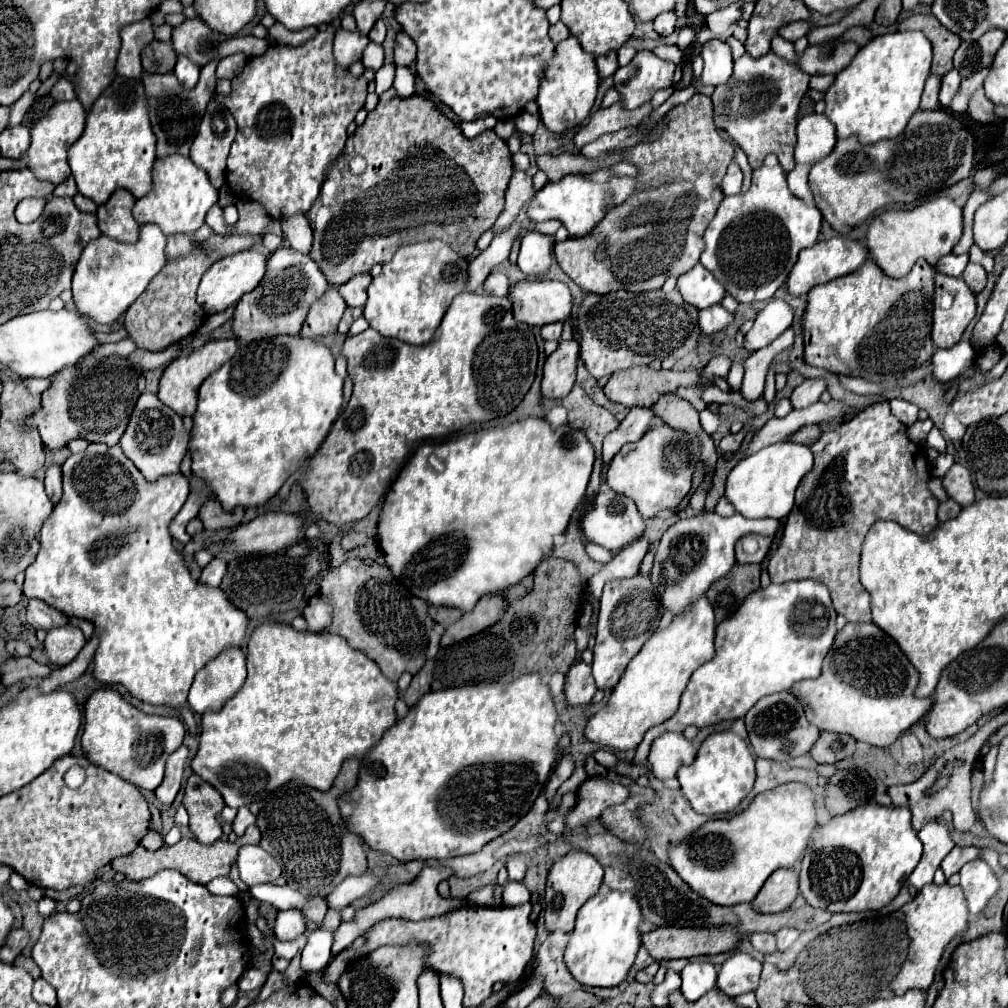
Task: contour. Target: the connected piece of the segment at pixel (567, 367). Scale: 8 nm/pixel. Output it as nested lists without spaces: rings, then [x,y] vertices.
[[[562,340],[558,350],[546,358],[542,394],[550,400],[564,398],[576,380],[576,364],[580,356],[580,346],[576,340]]]

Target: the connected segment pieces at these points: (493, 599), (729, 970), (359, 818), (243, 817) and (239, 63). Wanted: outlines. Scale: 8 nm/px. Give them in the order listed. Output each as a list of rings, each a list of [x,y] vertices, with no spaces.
[[[502,594],[496,596],[484,596],[476,604],[476,608],[468,614],[462,614],[460,620],[450,624],[440,640],[440,646],[446,648],[450,644],[456,644],[460,640],[470,638],[472,634],[478,634],[480,630],[486,630],[488,626],[496,624],[496,620],[504,614],[504,598]]]
[[[734,952],[720,968],[718,990],[728,998],[738,998],[742,994],[754,992],[760,984],[762,964],[744,952]]]
[[[538,672],[534,674],[522,674],[508,686],[496,686],[496,684],[478,684],[478,686],[462,686],[462,688],[448,688],[448,690],[438,690],[432,694],[426,694],[416,706],[410,708],[408,716],[398,720],[398,726],[392,726],[390,730],[384,732],[382,742],[378,742],[362,760],[360,764],[360,776],[358,784],[352,792],[344,794],[340,798],[340,810],[344,818],[348,818],[348,826],[352,826],[352,832],[364,838],[364,842],[376,850],[394,856],[400,862],[410,862],[410,860],[444,860],[452,856],[464,856],[478,852],[482,846],[486,846],[490,840],[498,838],[500,834],[508,832],[534,804],[534,800],[540,796],[544,790],[556,760],[558,760],[558,740],[560,736],[556,734],[556,722],[558,722],[558,710],[556,702],[550,694],[548,684],[542,680]]]
[[[238,808],[238,816],[236,816],[236,820],[234,820],[234,832],[236,832],[236,836],[242,836],[244,830],[246,830],[250,824],[254,824],[254,822],[256,822],[256,818],[252,816],[252,812],[250,812],[248,808]]]
[[[234,54],[234,56],[226,56],[218,62],[216,66],[216,80],[232,80],[236,76],[240,76],[240,72],[244,70],[246,64],[246,56],[244,54]]]

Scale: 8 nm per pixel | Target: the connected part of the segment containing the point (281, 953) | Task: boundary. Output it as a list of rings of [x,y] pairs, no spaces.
[[[306,934],[298,936],[296,940],[290,940],[290,942],[278,942],[278,940],[274,940],[274,956],[292,960],[296,954],[300,954],[304,950],[304,946],[306,946]]]

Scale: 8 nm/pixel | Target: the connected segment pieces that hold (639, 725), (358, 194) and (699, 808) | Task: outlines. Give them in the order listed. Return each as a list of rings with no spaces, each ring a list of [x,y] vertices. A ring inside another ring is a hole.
[[[700,596],[684,610],[684,614],[678,614],[664,630],[652,634],[652,638],[642,646],[642,650],[628,664],[620,684],[612,690],[606,708],[590,718],[586,738],[614,750],[636,748],[652,726],[658,726],[674,716],[692,672],[714,658],[714,638],[714,610],[708,598]]]
[[[390,88],[380,96],[376,110],[368,114],[366,122],[356,128],[352,138],[348,138],[340,160],[338,186],[321,187],[318,198],[324,206],[332,208],[328,210],[330,220],[326,224],[310,224],[314,232],[310,256],[326,280],[334,286],[342,286],[358,272],[370,272],[374,264],[386,264],[404,244],[434,238],[444,238],[454,244],[456,234],[462,228],[468,228],[470,236],[464,244],[454,244],[454,248],[462,256],[470,256],[476,250],[480,234],[490,230],[504,210],[504,194],[512,178],[512,170],[508,146],[492,130],[468,140],[454,122],[434,108],[432,102],[422,96],[400,100],[396,90]],[[356,156],[362,156],[368,162],[366,170],[358,176],[350,172],[350,162]]]
[[[730,730],[710,734],[702,742],[696,760],[690,766],[682,766],[678,770],[678,782],[696,812],[706,816],[734,812],[734,808],[748,796],[748,792],[754,786],[756,780],[754,762],[756,762],[754,754],[738,734]]]

